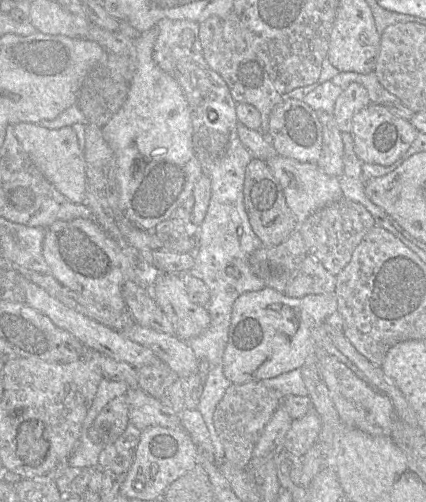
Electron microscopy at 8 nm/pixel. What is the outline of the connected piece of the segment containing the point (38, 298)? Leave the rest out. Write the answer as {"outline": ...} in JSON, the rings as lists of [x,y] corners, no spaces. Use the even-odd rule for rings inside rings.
{"outline":[[[23,274],[20,275],[20,284],[26,294],[25,304],[47,316],[57,327],[70,332],[85,346],[97,350],[114,360],[129,363],[136,369],[160,360],[151,349],[133,342],[121,332],[66,306],[57,298],[50,295],[44,288],[31,282]]]}

